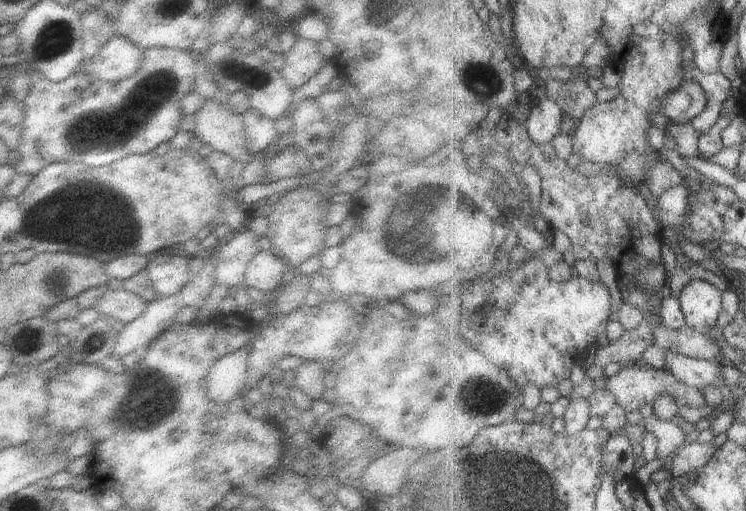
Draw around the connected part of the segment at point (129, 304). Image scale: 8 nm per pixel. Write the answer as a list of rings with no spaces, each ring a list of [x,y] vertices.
[[[103,286],[94,309],[99,315],[111,316],[111,320],[122,325],[137,318],[148,304],[149,302],[125,290],[122,286],[115,289]]]

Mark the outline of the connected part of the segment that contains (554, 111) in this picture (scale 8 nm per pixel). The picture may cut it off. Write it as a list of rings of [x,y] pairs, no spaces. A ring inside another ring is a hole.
[[[551,98],[535,105],[528,119],[526,129],[536,143],[551,143],[561,132],[561,120],[565,114],[563,108]]]

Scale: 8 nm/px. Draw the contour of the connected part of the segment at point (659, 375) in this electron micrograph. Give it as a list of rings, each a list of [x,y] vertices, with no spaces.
[[[623,365],[616,375],[608,378],[606,387],[616,396],[618,404],[628,411],[639,410],[639,408],[643,408],[643,406],[652,407],[653,404],[655,404],[655,400],[657,400],[661,394],[671,395],[677,406],[699,408],[705,405],[705,396],[703,396],[702,390],[683,384],[671,373],[644,369],[636,365]]]

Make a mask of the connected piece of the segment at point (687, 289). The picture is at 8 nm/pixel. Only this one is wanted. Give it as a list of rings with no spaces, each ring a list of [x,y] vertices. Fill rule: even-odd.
[[[690,280],[680,292],[679,302],[689,327],[707,331],[723,312],[724,292],[705,280]]]

